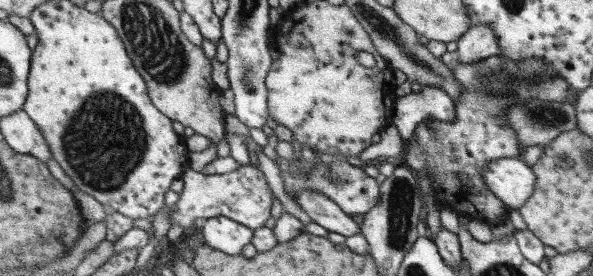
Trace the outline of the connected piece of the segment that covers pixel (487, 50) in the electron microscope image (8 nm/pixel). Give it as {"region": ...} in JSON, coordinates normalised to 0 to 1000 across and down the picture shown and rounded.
{"region":[[[796,94],[791,120],[771,149],[769,221],[809,225],[816,210],[841,199],[843,167],[830,94]]]}

